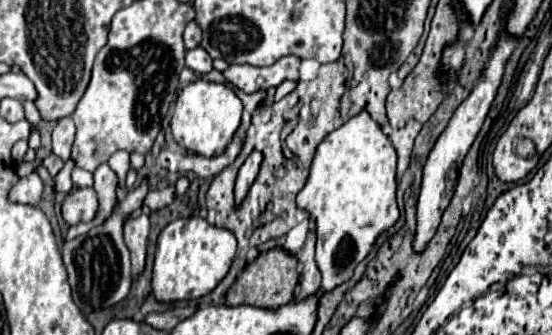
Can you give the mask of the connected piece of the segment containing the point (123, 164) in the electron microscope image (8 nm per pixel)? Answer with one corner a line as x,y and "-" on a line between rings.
119,150
119,152
115,152
115,154
109,158
107,164
109,164
109,166
117,172
117,176
123,180
125,174
129,172
129,154
123,152
123,150

